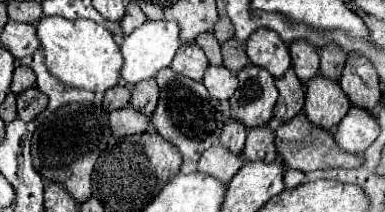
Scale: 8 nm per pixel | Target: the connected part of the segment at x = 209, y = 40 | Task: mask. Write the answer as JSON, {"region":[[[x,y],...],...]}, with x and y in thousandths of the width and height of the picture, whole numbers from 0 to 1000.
{"region":[[[543,142],[543,151],[532,151],[532,160],[517,160],[517,170],[506,179],[506,198],[512,198],[512,217],[522,217],[527,245],[538,255],[543,302],[574,302],[574,208],[564,198],[553,142]]]}

